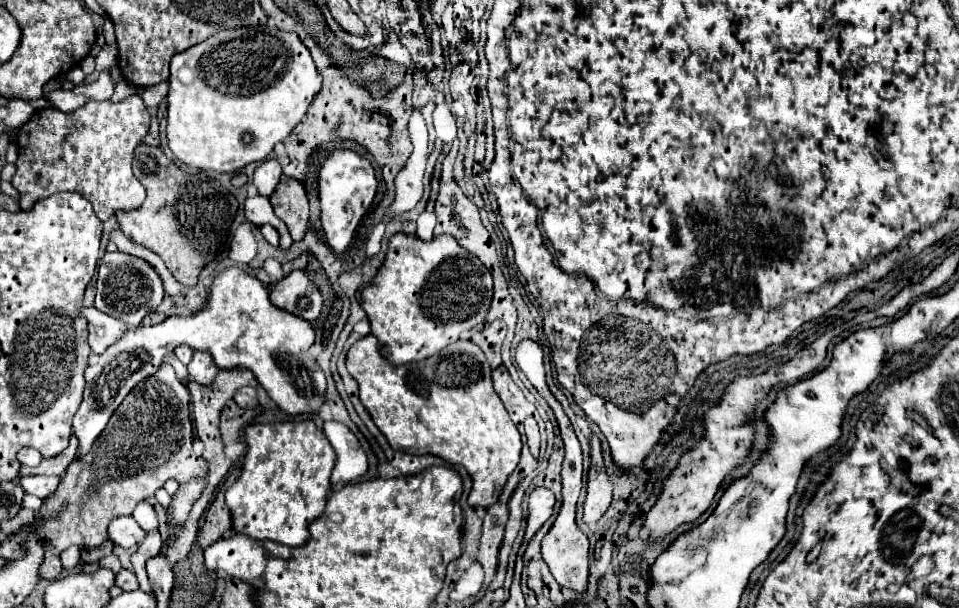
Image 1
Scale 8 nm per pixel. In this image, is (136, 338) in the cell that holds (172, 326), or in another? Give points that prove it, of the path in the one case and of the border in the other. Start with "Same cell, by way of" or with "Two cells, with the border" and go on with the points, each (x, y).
Same cell, by way of (154, 334)

